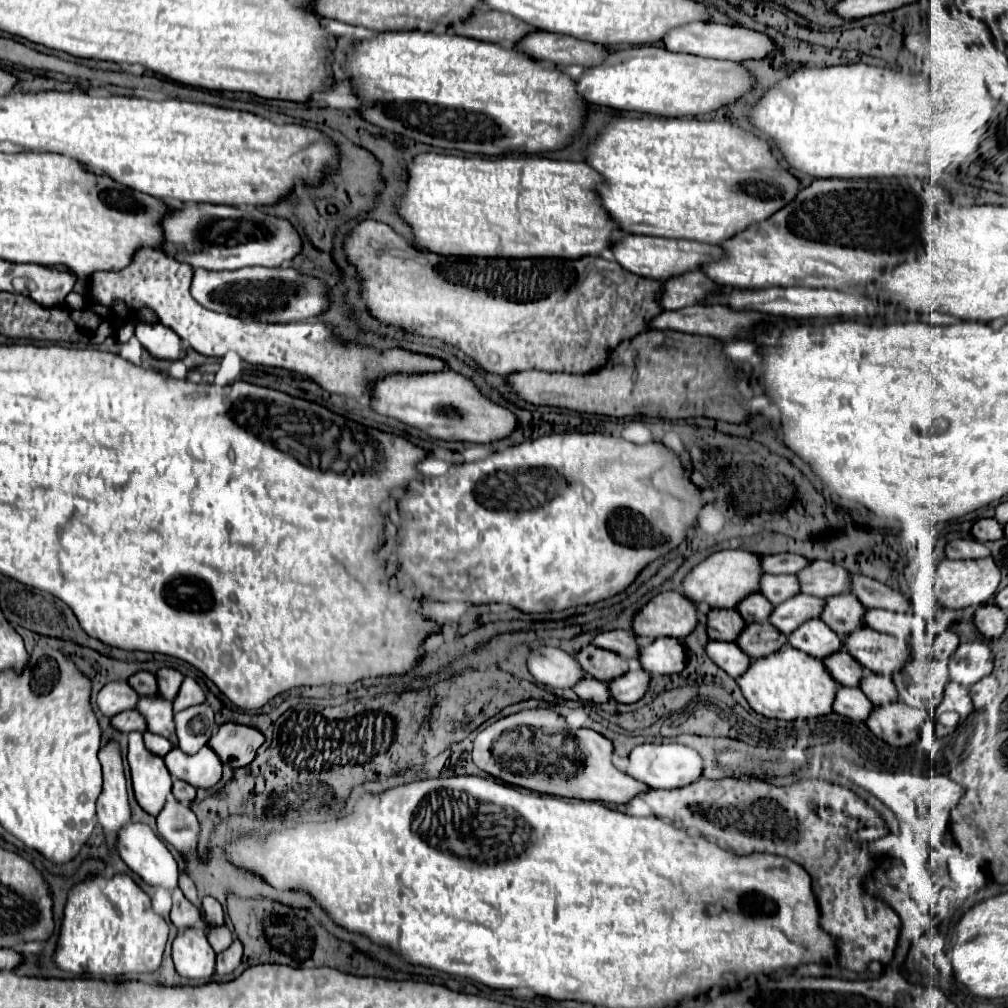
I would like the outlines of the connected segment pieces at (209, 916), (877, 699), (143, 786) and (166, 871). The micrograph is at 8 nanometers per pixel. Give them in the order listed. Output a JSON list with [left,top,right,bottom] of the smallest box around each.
[[203,898,223,926],[859,672,897,706],[127,732,171,816],[117,824,179,892]]

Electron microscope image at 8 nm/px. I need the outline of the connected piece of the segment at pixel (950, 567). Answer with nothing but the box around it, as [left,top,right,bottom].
[935,558,1001,608]

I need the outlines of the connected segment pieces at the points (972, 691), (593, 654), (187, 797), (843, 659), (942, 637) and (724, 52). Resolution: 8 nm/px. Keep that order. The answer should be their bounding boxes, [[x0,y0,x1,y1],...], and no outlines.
[[969,676,997,708],[575,646,629,682],[173,780,195,804],[823,650,863,686],[931,632,959,660],[663,22,775,62]]

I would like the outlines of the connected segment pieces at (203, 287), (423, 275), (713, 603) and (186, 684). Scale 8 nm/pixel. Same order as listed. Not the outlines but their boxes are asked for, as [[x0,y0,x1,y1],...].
[[191,268,327,322],[343,220,661,374],[681,550,761,608],[173,678,205,712]]

